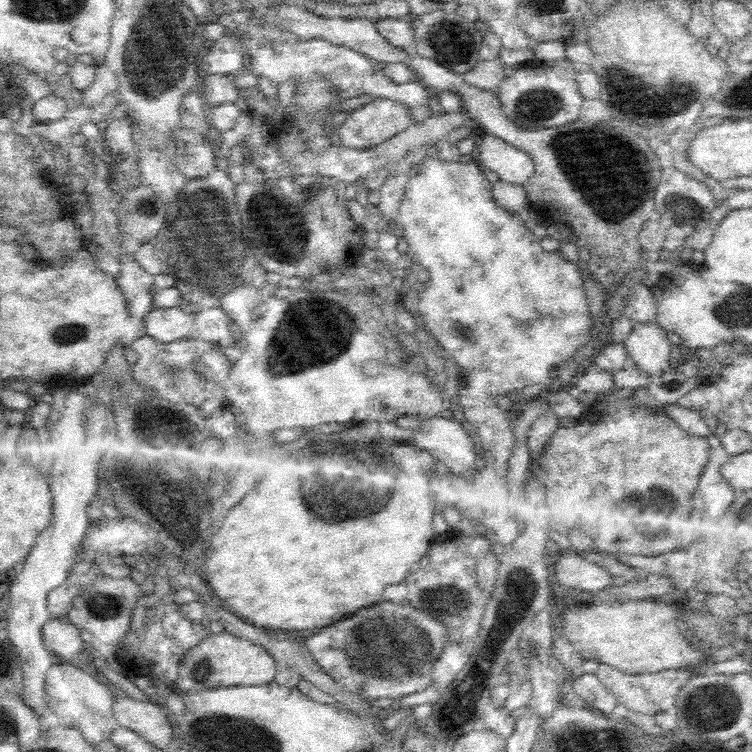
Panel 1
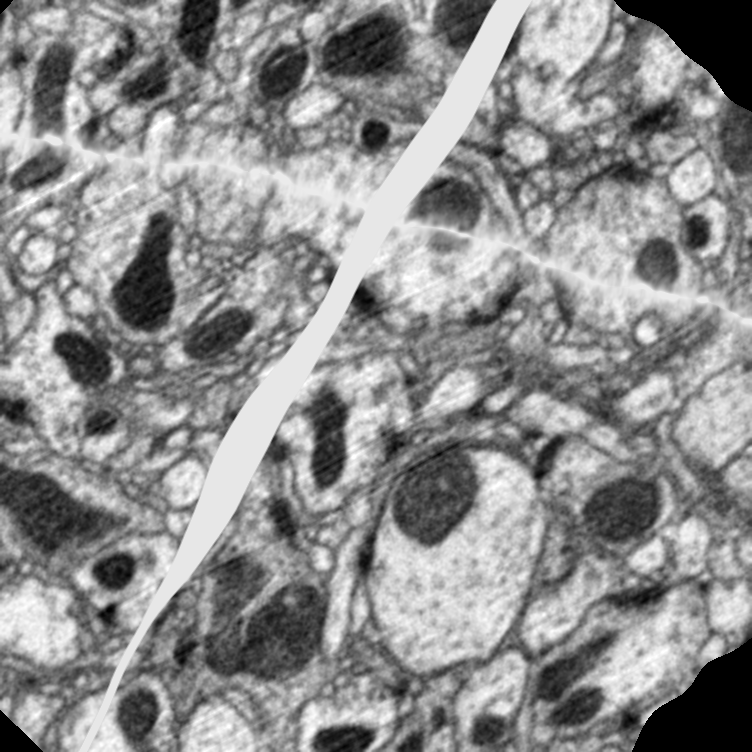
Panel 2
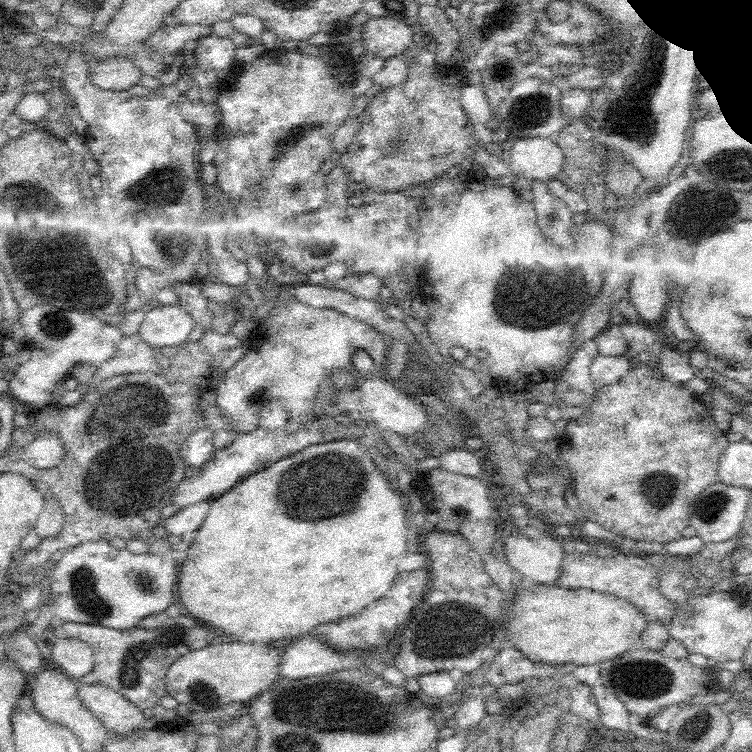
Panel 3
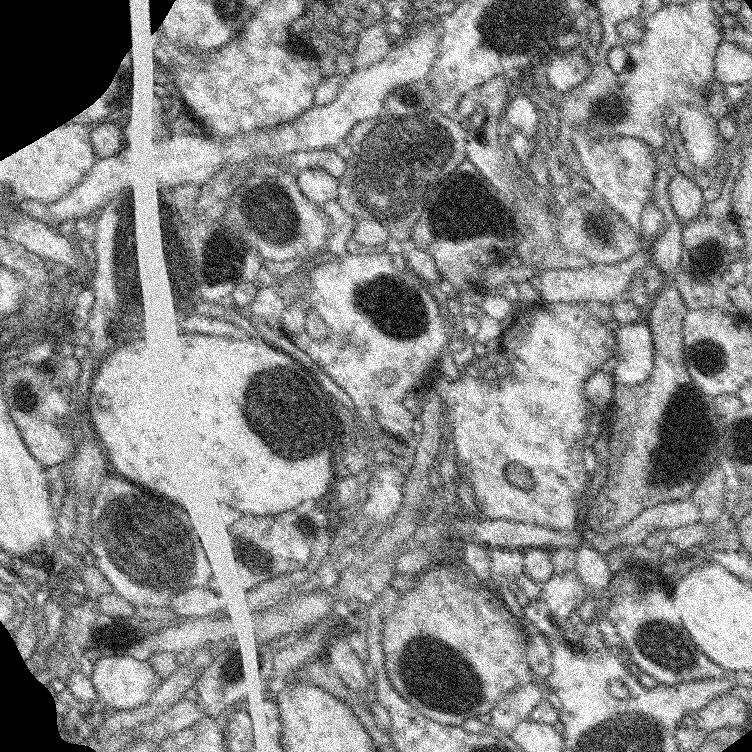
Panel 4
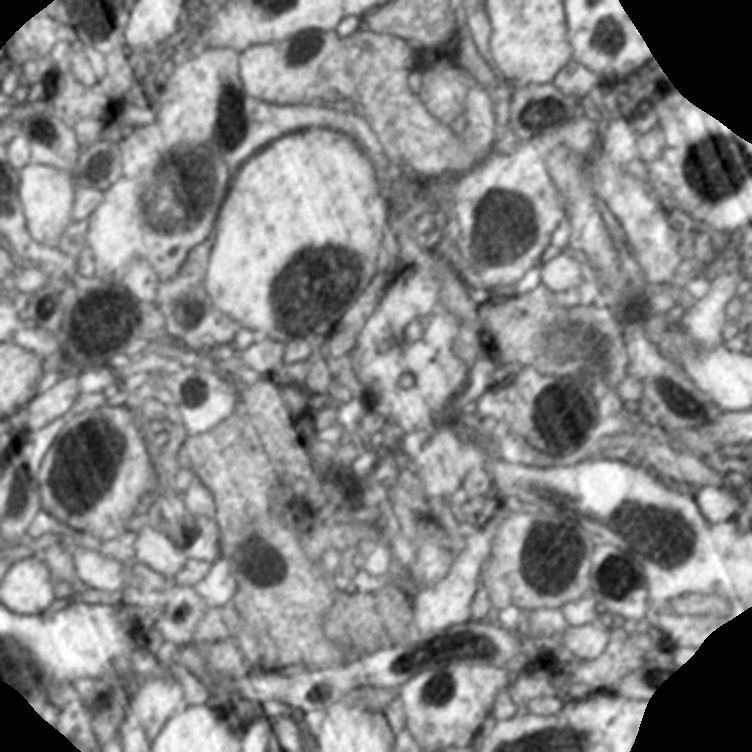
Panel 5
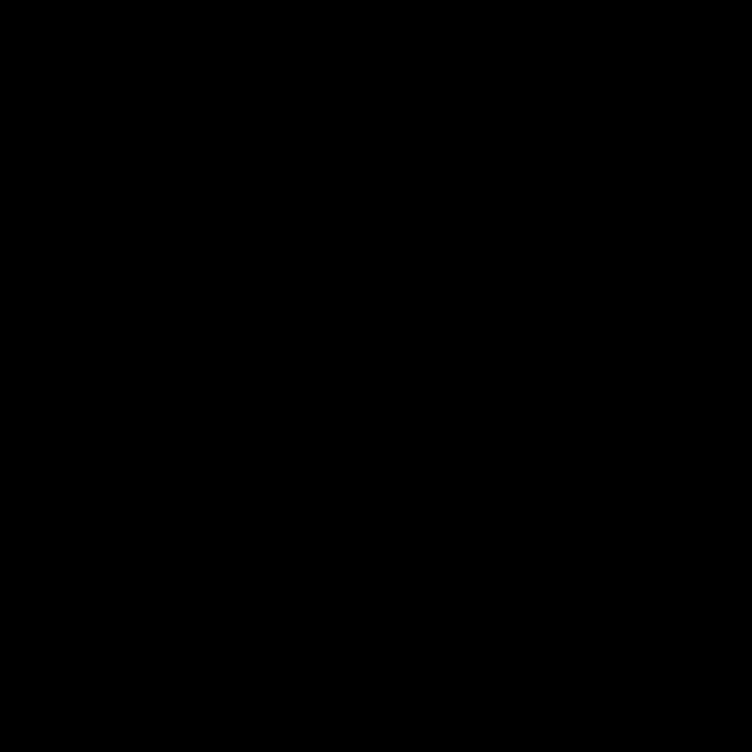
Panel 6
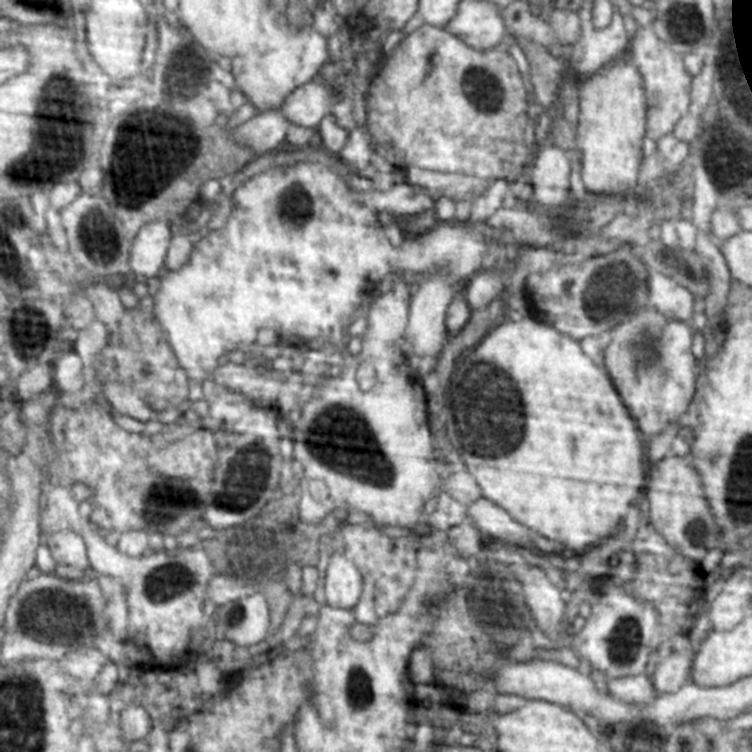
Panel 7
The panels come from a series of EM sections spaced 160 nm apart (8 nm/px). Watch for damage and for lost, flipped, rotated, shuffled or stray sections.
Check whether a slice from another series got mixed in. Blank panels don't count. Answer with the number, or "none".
none

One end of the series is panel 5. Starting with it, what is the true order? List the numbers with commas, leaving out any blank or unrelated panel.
5, 4, 1, 7, 2, 3

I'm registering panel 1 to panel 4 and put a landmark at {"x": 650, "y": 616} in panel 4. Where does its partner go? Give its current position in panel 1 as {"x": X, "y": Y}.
{"x": 720, "y": 301}

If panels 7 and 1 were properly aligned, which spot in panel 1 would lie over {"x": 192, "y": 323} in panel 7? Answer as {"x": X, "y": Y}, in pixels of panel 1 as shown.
{"x": 437, "y": 196}

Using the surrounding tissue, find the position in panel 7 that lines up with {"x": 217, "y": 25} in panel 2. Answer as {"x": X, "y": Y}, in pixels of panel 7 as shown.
{"x": 24, "y": 257}

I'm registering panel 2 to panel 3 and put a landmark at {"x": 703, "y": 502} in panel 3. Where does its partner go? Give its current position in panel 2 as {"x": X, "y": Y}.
{"x": 689, "y": 236}

